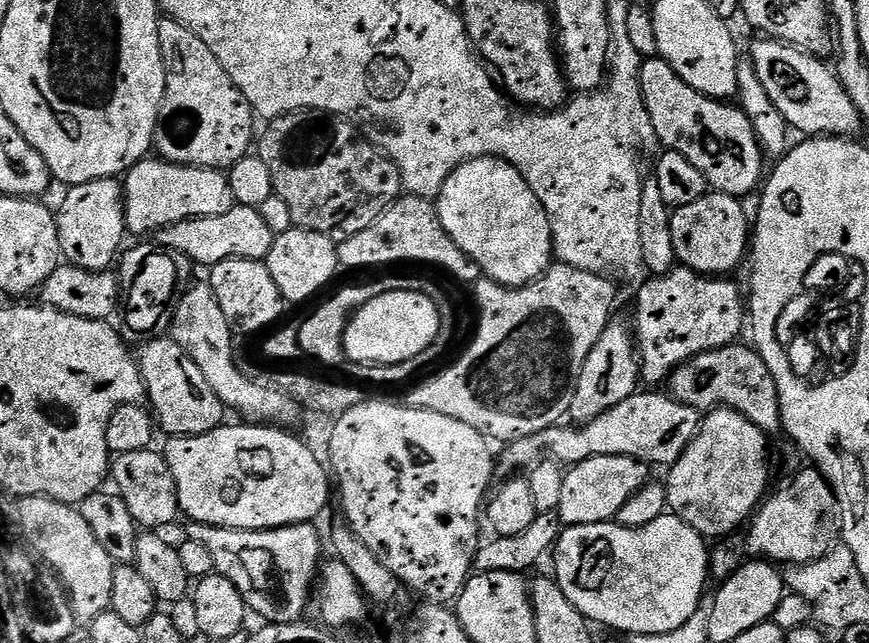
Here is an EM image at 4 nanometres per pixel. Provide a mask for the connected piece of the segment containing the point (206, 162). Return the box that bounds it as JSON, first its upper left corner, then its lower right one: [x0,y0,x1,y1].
[154,18,254,170]

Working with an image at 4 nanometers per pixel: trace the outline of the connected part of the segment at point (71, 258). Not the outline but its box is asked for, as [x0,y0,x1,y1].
[55,178,126,272]

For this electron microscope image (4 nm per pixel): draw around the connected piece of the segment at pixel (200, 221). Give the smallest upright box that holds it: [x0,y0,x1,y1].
[154,206,273,266]

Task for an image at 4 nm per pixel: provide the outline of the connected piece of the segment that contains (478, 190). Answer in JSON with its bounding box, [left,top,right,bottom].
[435,156,553,288]

